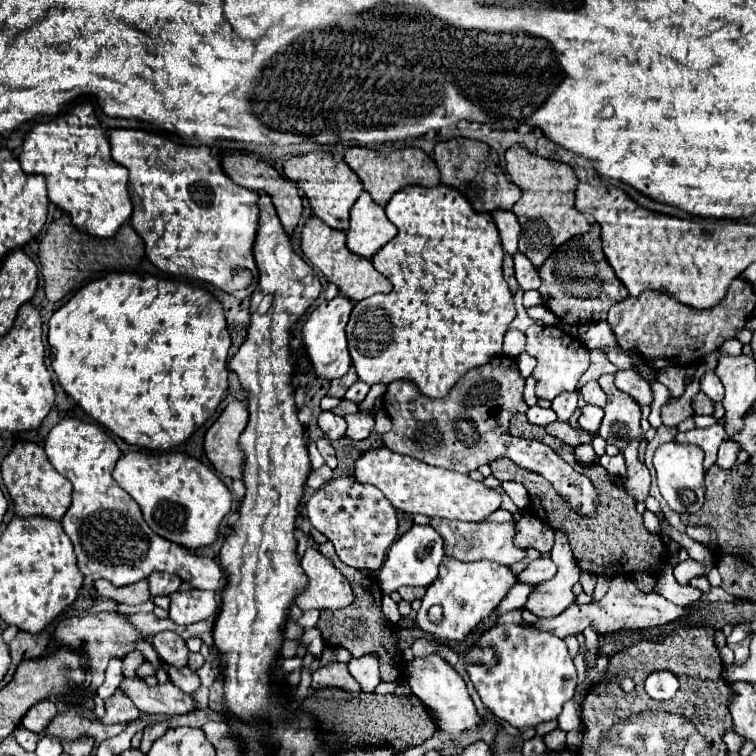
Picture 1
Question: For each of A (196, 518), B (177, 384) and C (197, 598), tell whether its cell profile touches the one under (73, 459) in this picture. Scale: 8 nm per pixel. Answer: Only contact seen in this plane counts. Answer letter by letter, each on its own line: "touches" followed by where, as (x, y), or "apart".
A: touches (141, 511)
B: touches (103, 427)
C: touches (206, 589)

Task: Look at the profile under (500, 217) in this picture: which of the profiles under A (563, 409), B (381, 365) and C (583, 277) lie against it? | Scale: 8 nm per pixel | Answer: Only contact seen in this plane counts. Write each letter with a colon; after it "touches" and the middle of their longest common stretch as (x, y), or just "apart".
A: apart
B: touches (498, 233)
C: apart

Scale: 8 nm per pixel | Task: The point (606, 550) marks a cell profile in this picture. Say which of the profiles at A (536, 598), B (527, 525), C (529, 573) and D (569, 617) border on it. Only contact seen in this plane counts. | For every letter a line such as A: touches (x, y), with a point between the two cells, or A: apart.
A: touches (569, 546)
B: touches (540, 520)
C: apart
D: touches (622, 575)

